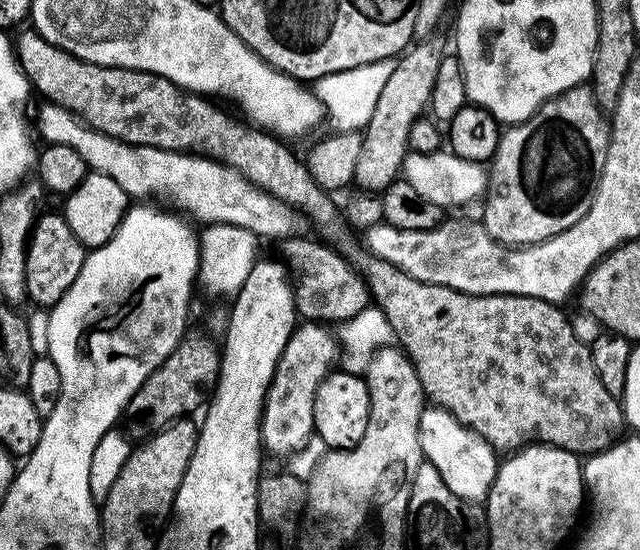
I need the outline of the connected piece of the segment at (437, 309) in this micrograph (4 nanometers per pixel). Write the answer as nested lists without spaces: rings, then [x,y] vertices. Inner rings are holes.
[[[33,29],[27,31],[19,30],[16,35],[16,52],[19,65],[23,72],[30,79],[31,86],[35,92],[38,91],[43,96],[43,100],[55,103],[57,107],[66,107],[77,118],[81,119],[87,127],[96,129],[100,133],[104,133],[108,137],[118,139],[121,143],[131,143],[137,147],[155,147],[161,151],[181,151],[183,153],[193,153],[203,157],[218,160],[225,167],[231,167],[240,172],[244,178],[257,187],[259,191],[266,191],[272,198],[279,199],[280,202],[288,204],[295,211],[301,213],[312,227],[319,231],[319,236],[325,237],[331,244],[339,245],[342,243],[341,250],[346,258],[355,269],[366,278],[366,283],[370,287],[370,293],[373,302],[376,306],[387,315],[387,321],[394,331],[393,338],[396,340],[397,346],[405,352],[410,358],[410,363],[416,369],[416,373],[420,377],[420,385],[422,386],[423,396],[433,406],[443,407],[452,417],[456,417],[456,421],[460,421],[460,425],[464,425],[468,429],[472,429],[484,441],[488,441],[488,445],[493,447],[498,453],[513,453],[521,451],[523,447],[531,445],[545,445],[547,447],[559,447],[565,451],[573,451],[579,457],[589,457],[597,452],[606,450],[613,443],[617,443],[620,436],[623,434],[624,416],[622,413],[622,404],[608,389],[604,389],[604,381],[600,381],[600,373],[596,369],[596,365],[592,363],[592,353],[589,346],[580,336],[574,332],[572,324],[566,320],[566,315],[562,312],[563,308],[557,303],[549,303],[543,299],[536,297],[528,297],[527,295],[469,295],[463,291],[457,291],[451,287],[444,285],[436,285],[435,283],[425,283],[416,277],[412,277],[408,273],[404,273],[396,265],[392,265],[388,261],[384,261],[380,257],[376,257],[368,249],[363,246],[357,247],[350,240],[351,232],[348,230],[347,224],[343,222],[344,215],[340,207],[333,203],[331,192],[325,191],[321,185],[310,176],[310,170],[307,169],[305,162],[301,158],[298,159],[285,147],[283,140],[277,134],[271,133],[265,129],[259,129],[257,126],[251,125],[249,122],[243,121],[241,118],[232,119],[226,112],[221,111],[218,107],[213,107],[209,98],[203,97],[192,91],[185,91],[180,85],[176,85],[172,81],[168,81],[168,77],[160,77],[156,73],[148,73],[147,71],[137,71],[136,69],[128,69],[127,67],[101,67],[95,63],[86,63],[83,59],[76,58],[75,55],[70,55],[63,47],[52,45],[48,41],[44,41],[44,37],[40,37],[38,32]]]

